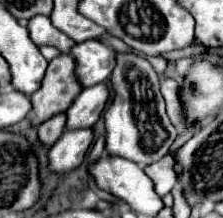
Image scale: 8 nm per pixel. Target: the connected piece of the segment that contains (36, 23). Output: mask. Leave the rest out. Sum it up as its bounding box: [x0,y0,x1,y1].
[27,16,75,54]

